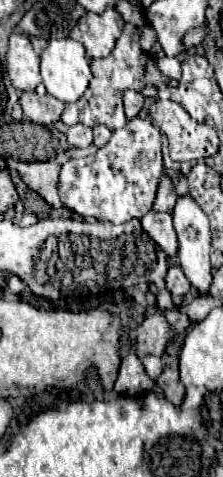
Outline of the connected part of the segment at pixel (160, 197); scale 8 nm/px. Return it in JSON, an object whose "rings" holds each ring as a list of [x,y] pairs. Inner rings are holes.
{"rings":[[[168,176],[162,178],[160,186],[158,186],[158,194],[156,194],[156,200],[154,200],[154,210],[156,212],[172,212],[174,206],[176,206],[176,190],[174,190],[174,184]]]}

